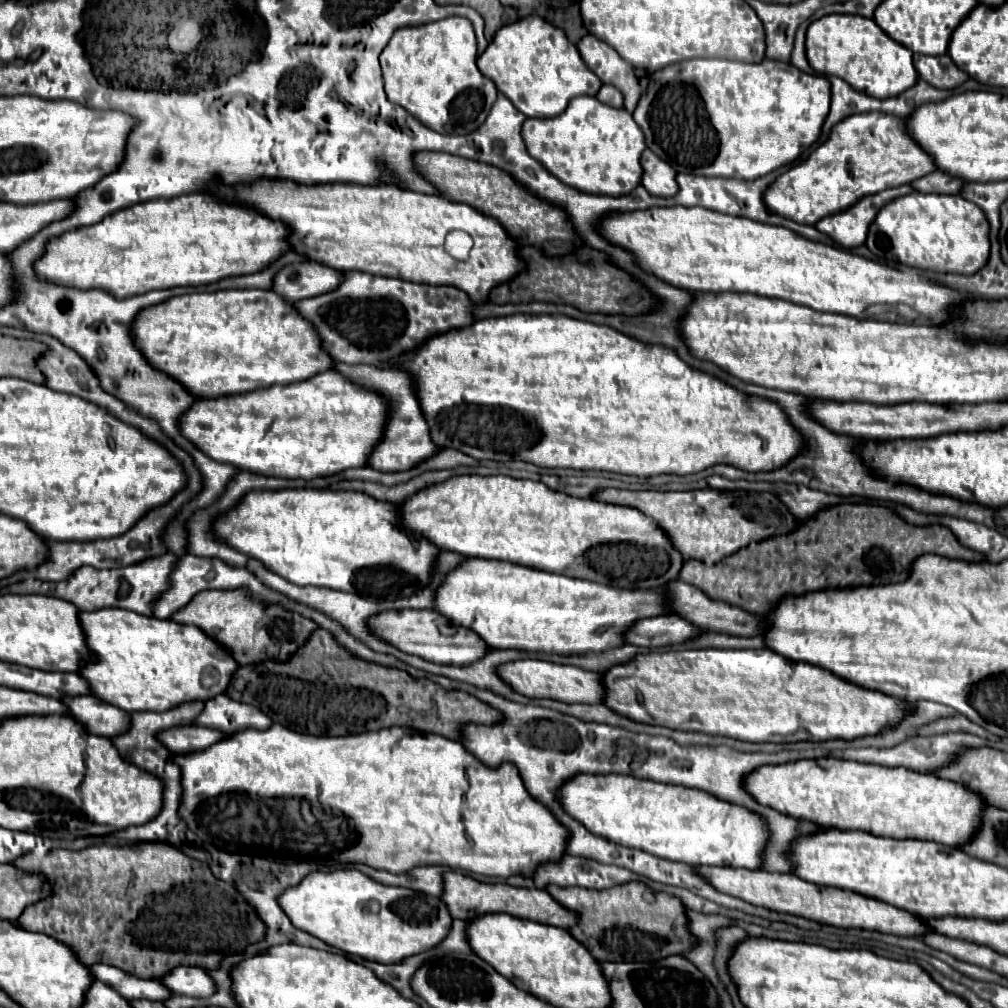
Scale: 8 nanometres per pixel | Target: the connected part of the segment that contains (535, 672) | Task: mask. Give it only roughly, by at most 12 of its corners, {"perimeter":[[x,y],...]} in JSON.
{"perimeter":[[544,660],[496,668],[514,692],[558,702],[602,702],[598,672]]}

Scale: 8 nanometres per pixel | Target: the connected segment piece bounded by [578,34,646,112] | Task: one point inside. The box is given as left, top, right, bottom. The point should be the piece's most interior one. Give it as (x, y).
(599, 57)

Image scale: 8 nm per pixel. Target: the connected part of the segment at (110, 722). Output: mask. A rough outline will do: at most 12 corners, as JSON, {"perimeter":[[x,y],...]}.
{"perimeter":[[94,696],[62,700],[90,734],[116,736],[128,712]]}

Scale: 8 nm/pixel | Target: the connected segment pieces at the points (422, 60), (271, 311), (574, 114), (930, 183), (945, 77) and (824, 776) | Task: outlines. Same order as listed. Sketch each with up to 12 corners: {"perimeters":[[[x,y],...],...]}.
{"perimeters":[[[460,16],[398,28],[388,100],[438,134],[470,134],[496,100]],[[272,290],[174,296],[130,336],[194,398],[332,368]],[[572,98],[526,118],[528,154],[564,184],[628,194],[644,134],[624,108]],[[926,174],[910,184],[916,192],[958,194],[962,182],[946,174]],[[948,54],[914,56],[914,68],[934,88],[968,80]],[[840,758],[762,766],[758,804],[822,828],[968,842],[956,782]]]}

